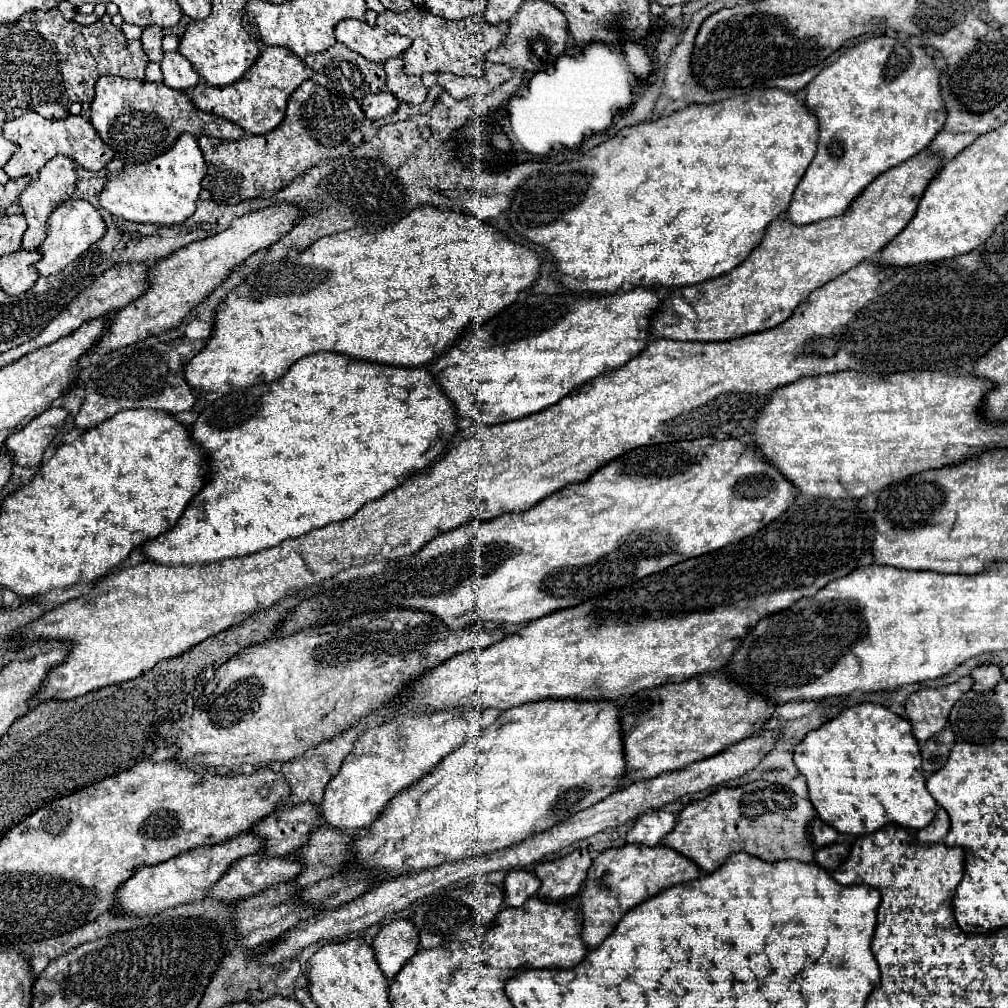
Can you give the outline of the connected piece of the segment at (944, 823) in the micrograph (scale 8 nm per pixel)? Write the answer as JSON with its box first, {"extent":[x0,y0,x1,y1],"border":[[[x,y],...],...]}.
{"extent":[917,808,949,844],"border":[[[939,808],[937,816],[933,818],[933,822],[917,832],[917,840],[927,842],[927,844],[943,842],[947,832],[949,832],[949,816],[947,816],[947,812],[943,808]]]}

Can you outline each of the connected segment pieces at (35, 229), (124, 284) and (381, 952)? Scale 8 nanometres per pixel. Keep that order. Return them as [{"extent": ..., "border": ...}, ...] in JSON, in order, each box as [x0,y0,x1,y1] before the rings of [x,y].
[{"extent":[19,156,77,250],"border":[[[55,156],[51,158],[41,170],[39,174],[29,182],[29,186],[25,188],[25,192],[21,192],[19,196],[19,204],[23,208],[23,214],[27,218],[27,230],[23,236],[23,248],[25,250],[37,250],[45,238],[45,228],[47,228],[47,218],[49,214],[63,204],[65,200],[71,200],[75,194],[75,182],[77,182],[77,174],[75,174],[75,162],[71,162],[69,156]]]},{"extent":[53,264,147,340],"border":[[[119,264],[113,266],[109,270],[105,270],[89,288],[85,288],[85,292],[81,292],[55,320],[53,320],[53,332],[57,330],[57,334],[53,336],[53,340],[69,336],[71,332],[75,332],[81,324],[85,324],[87,320],[95,320],[101,318],[105,314],[111,314],[115,310],[121,310],[123,306],[127,306],[129,302],[133,302],[137,296],[141,296],[141,292],[147,286],[147,264]]]},{"extent":[373,920,419,980],"border":[[[393,920],[385,924],[373,940],[377,964],[387,980],[393,980],[393,976],[407,964],[417,948],[419,934],[409,920]]]}]

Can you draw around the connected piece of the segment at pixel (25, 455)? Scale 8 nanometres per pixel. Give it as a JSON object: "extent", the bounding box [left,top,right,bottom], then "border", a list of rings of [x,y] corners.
{"extent":[5,406,67,468],"border":[[[53,406],[51,410],[45,410],[43,414],[33,418],[25,428],[11,434],[5,440],[5,450],[13,456],[13,464],[33,468],[39,466],[45,448],[59,432],[65,416],[67,416],[65,408]]]}

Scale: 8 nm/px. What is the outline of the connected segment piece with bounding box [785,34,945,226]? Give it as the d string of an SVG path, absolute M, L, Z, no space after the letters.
M893 34L889 38L877 36L847 48L839 60L829 64L807 84L805 92L805 106L819 120L819 144L817 154L797 184L793 200L785 212L787 220L797 226L847 212L853 200L879 174L927 148L945 124L945 108L939 96L939 70L933 66L933 56L903 34Z

